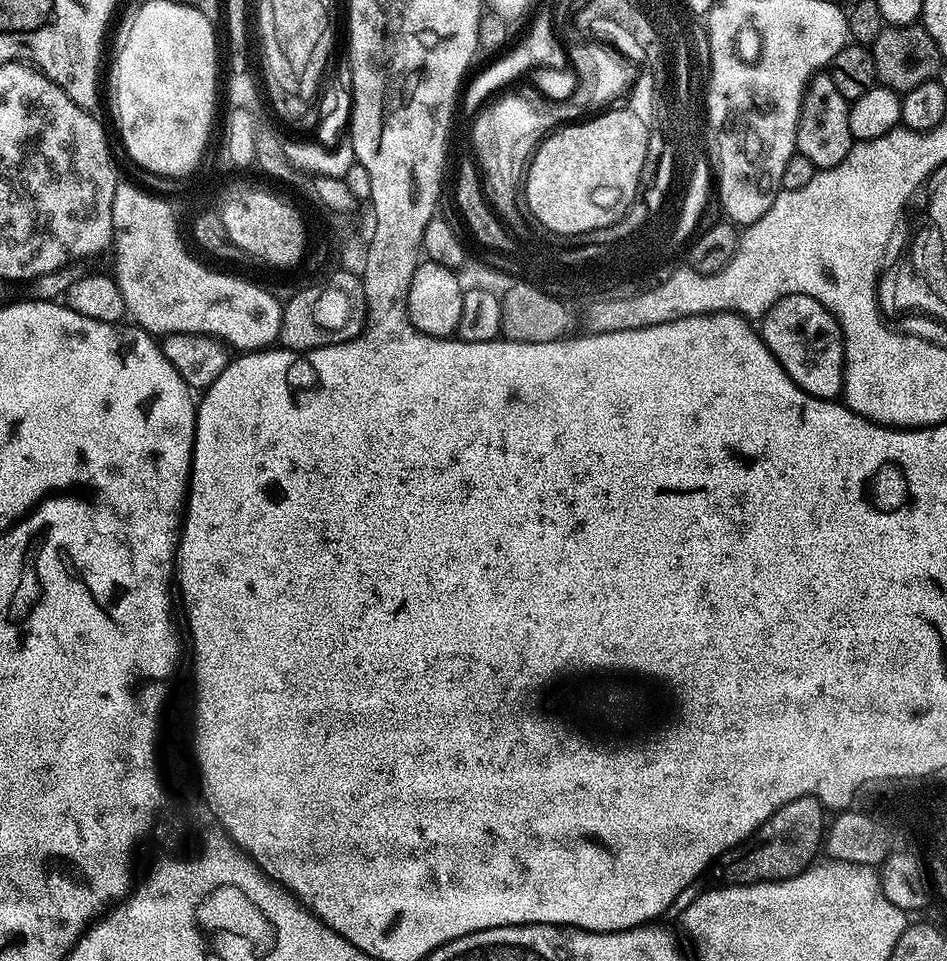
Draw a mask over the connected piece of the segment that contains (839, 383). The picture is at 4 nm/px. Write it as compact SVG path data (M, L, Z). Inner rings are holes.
M789 292L780 298L759 321L758 331L764 345L802 391L823 400L836 400L844 386L844 335L840 323L822 302L806 294Z

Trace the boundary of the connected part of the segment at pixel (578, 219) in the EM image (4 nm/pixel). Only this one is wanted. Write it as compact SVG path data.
M622 106L605 116L596 116L593 120L584 118L545 135L528 164L532 164L528 168L528 180L526 176L522 184L522 196L533 221L549 233L564 237L608 227L619 220L636 200L633 191L642 186L640 175L646 172L644 145L648 143L649 131L632 111Z

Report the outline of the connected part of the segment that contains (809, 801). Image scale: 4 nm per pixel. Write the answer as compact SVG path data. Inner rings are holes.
M803 796L782 805L757 832L727 848L718 858L720 876L725 885L764 884L767 880L785 880L802 874L817 859L816 851L826 840L826 809L815 796Z

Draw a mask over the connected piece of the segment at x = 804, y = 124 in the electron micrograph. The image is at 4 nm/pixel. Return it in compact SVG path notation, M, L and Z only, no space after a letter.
M817 74L808 81L804 97L800 100L800 117L796 127L796 151L799 155L810 158L816 169L833 168L850 154L853 146L850 134L848 110L850 102L842 98L838 86L834 86L831 74Z

